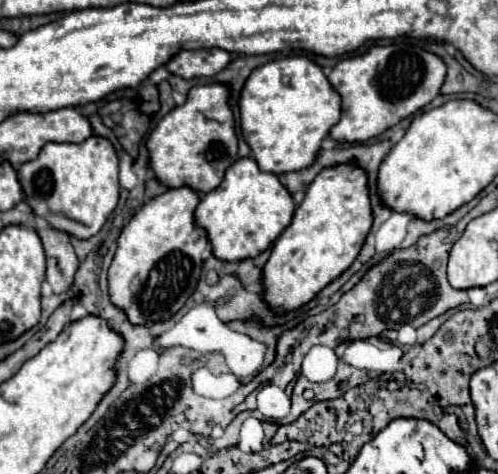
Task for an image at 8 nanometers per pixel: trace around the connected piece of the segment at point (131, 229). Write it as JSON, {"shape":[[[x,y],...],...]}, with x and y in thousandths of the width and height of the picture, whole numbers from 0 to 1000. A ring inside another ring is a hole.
{"shape":[[[343,397],[327,405],[323,414],[307,418],[299,430],[291,430],[243,485],[243,498],[235,506],[235,527],[227,540],[227,553],[219,561],[215,578],[215,603],[219,603],[219,629],[223,641],[235,646],[255,662],[255,675],[271,688],[283,688],[291,679],[327,679],[339,675],[347,662],[355,662],[376,629],[396,608],[396,591],[404,582],[404,553],[408,532],[416,523],[416,494],[404,481],[392,481],[392,439],[400,430],[400,414],[384,397]]]}

